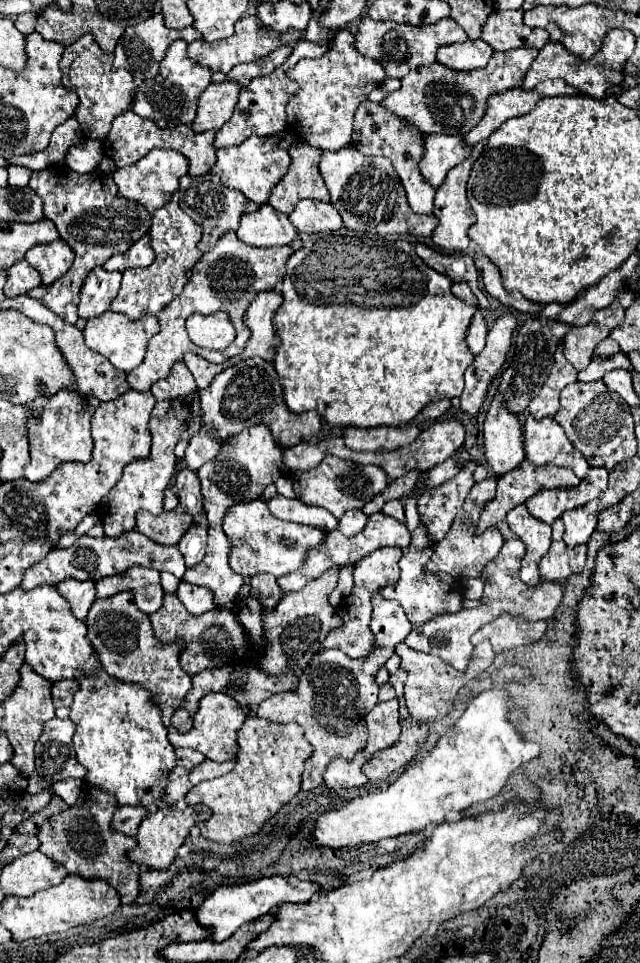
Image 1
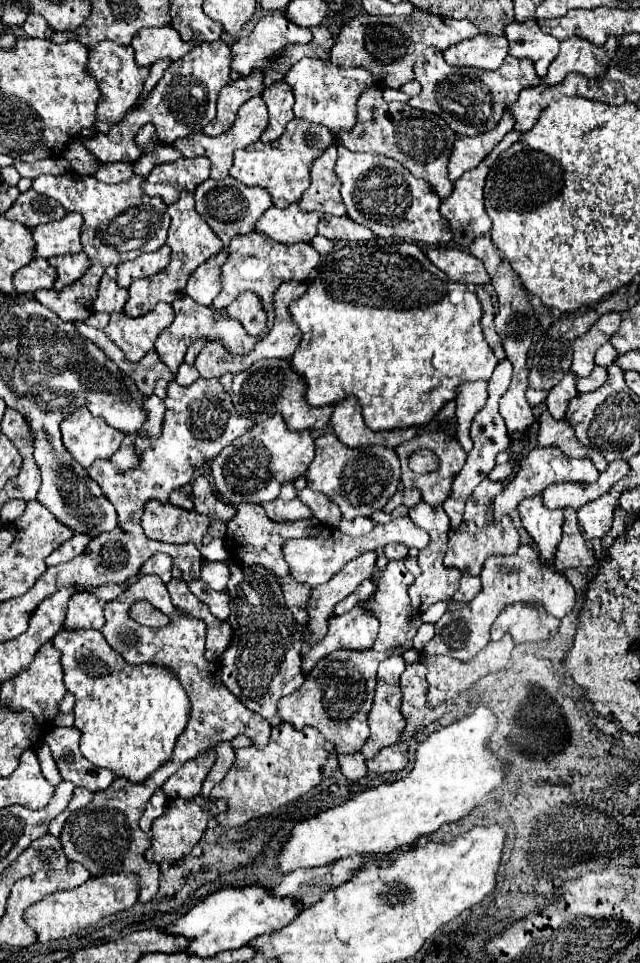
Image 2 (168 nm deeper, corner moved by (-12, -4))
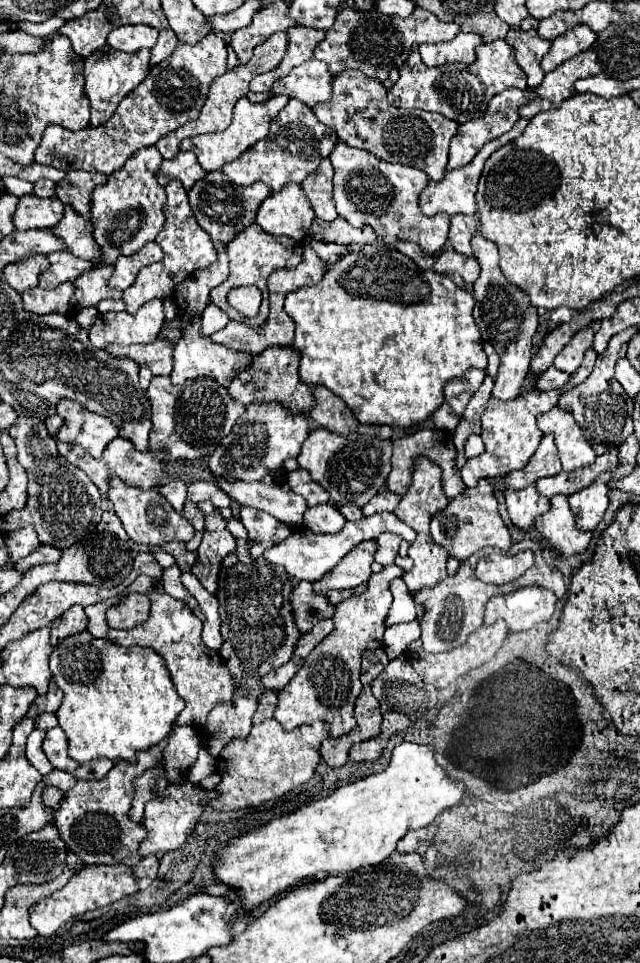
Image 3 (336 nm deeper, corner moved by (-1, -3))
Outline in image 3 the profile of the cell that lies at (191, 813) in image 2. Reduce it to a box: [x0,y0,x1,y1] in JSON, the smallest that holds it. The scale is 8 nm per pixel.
[139,780,203,854]

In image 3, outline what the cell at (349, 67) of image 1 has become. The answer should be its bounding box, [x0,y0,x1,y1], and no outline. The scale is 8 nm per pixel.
[247,58,333,108]

